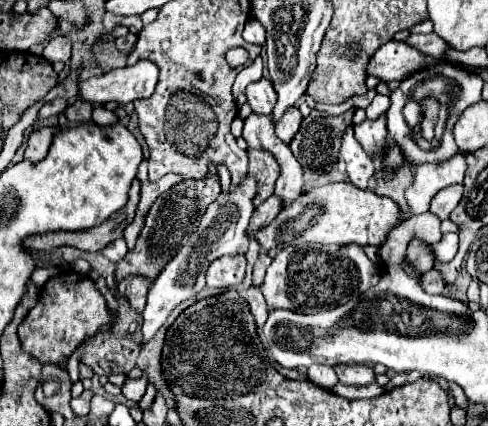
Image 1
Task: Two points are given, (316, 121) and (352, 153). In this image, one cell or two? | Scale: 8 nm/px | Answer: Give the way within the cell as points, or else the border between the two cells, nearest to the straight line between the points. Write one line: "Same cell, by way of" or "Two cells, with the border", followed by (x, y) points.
Two cells, with the border (340, 159), (342, 137), (344, 136), (346, 127), (348, 125), (352, 125)

